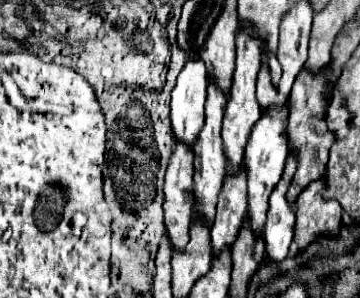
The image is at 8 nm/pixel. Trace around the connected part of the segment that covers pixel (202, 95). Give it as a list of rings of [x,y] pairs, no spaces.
[[[200,58],[188,60],[178,74],[176,88],[172,90],[172,128],[174,138],[192,144],[204,122],[204,102],[206,102],[208,70]]]

